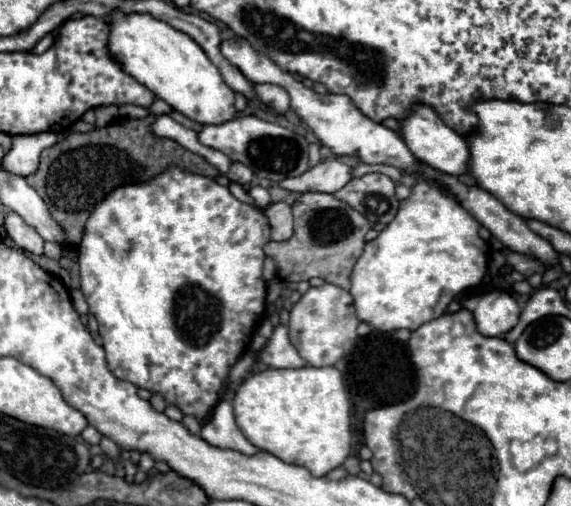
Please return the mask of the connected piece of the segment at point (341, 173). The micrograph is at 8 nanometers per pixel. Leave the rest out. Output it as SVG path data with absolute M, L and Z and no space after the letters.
M320 148L322 160L306 170L302 176L286 178L280 182L280 188L294 190L294 192L336 192L346 186L352 178L352 168L342 164L330 148Z

